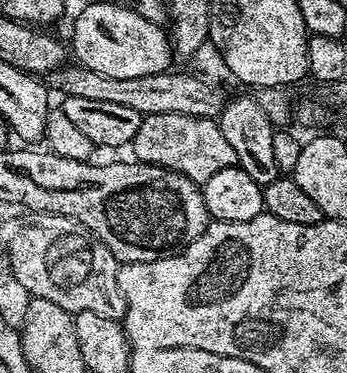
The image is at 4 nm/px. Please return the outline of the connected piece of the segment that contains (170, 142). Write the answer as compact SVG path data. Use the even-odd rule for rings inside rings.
M176 112L145 115L140 124L140 132L136 132L134 137L133 150L133 157L137 161L166 166L199 184L236 163L236 152L232 152L228 140L224 140L224 132L220 132L215 119L184 116Z

